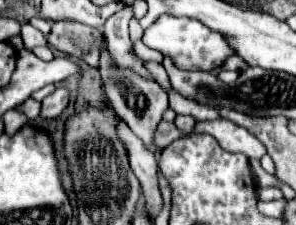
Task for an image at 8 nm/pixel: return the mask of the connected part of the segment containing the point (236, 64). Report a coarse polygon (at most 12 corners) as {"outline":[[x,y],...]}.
{"outline":[[229,56],[223,66],[211,70],[211,74],[219,74],[223,70],[247,70],[247,64],[237,56]]}

